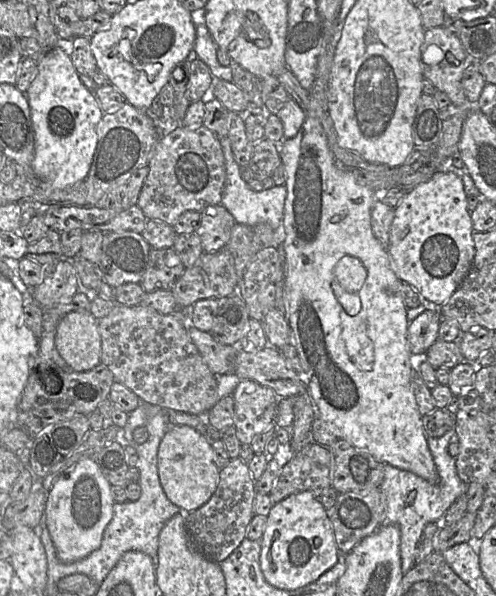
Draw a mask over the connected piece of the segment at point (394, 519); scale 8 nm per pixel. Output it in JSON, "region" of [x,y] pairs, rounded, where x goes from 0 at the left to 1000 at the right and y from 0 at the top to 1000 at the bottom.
{"region":[[[907,720],[889,733],[863,733],[861,743],[879,780],[885,809],[871,812],[833,792],[804,787],[786,779],[774,780],[774,800],[764,822],[778,841],[776,879],[796,879],[806,889],[806,933],[813,963],[841,946],[843,913],[855,884],[865,876],[879,876],[895,866],[905,851],[931,829],[940,829],[944,814],[933,809],[919,785],[919,768],[905,762],[907,743],[923,742],[917,720]]]}

